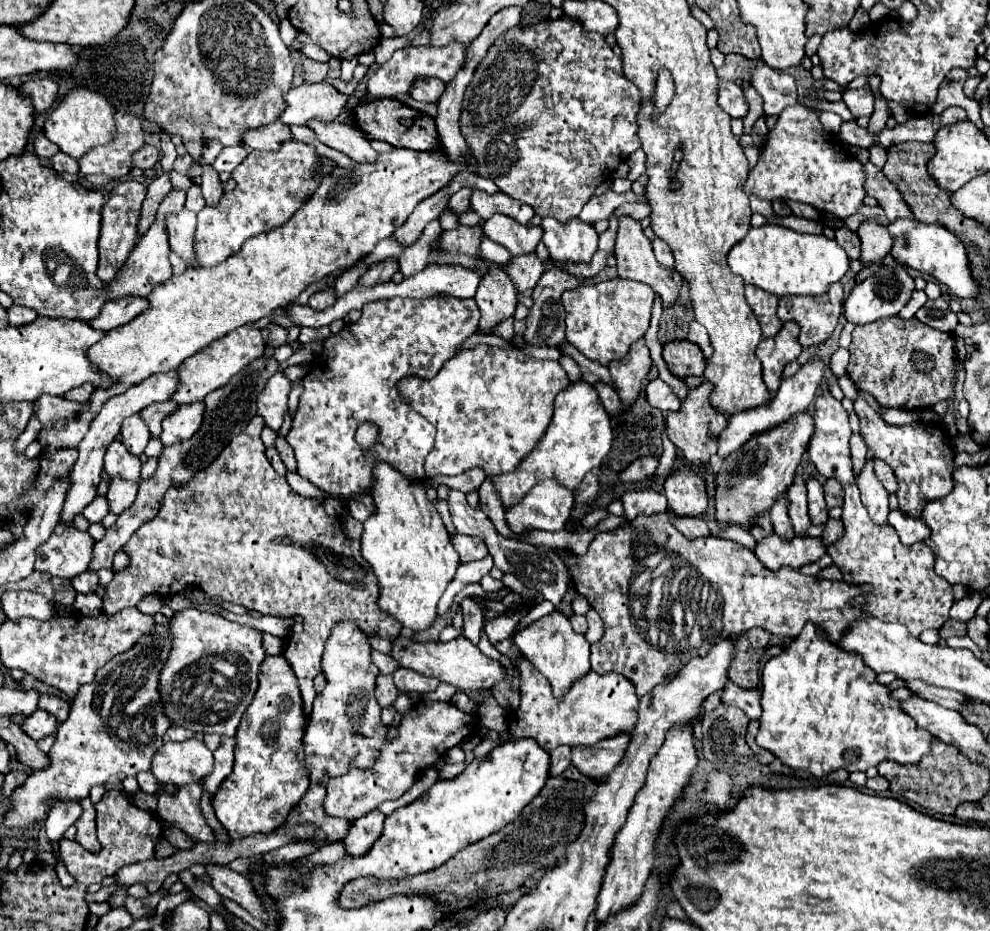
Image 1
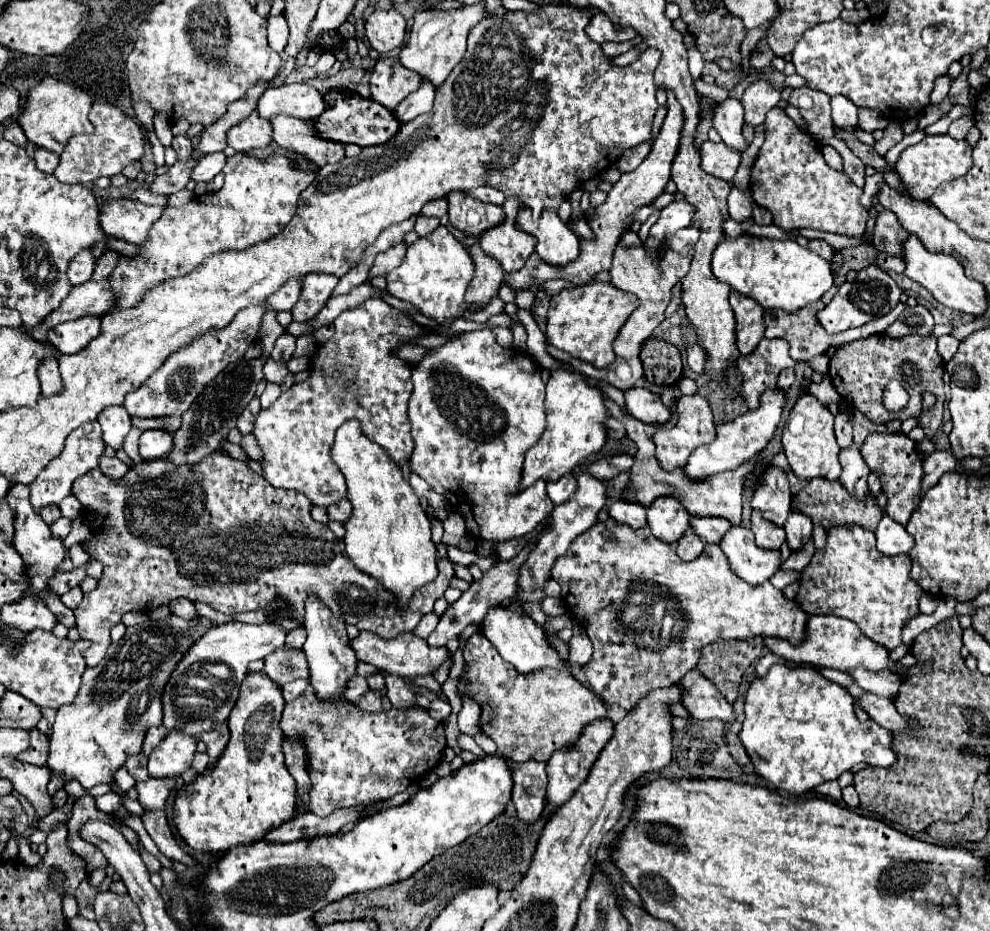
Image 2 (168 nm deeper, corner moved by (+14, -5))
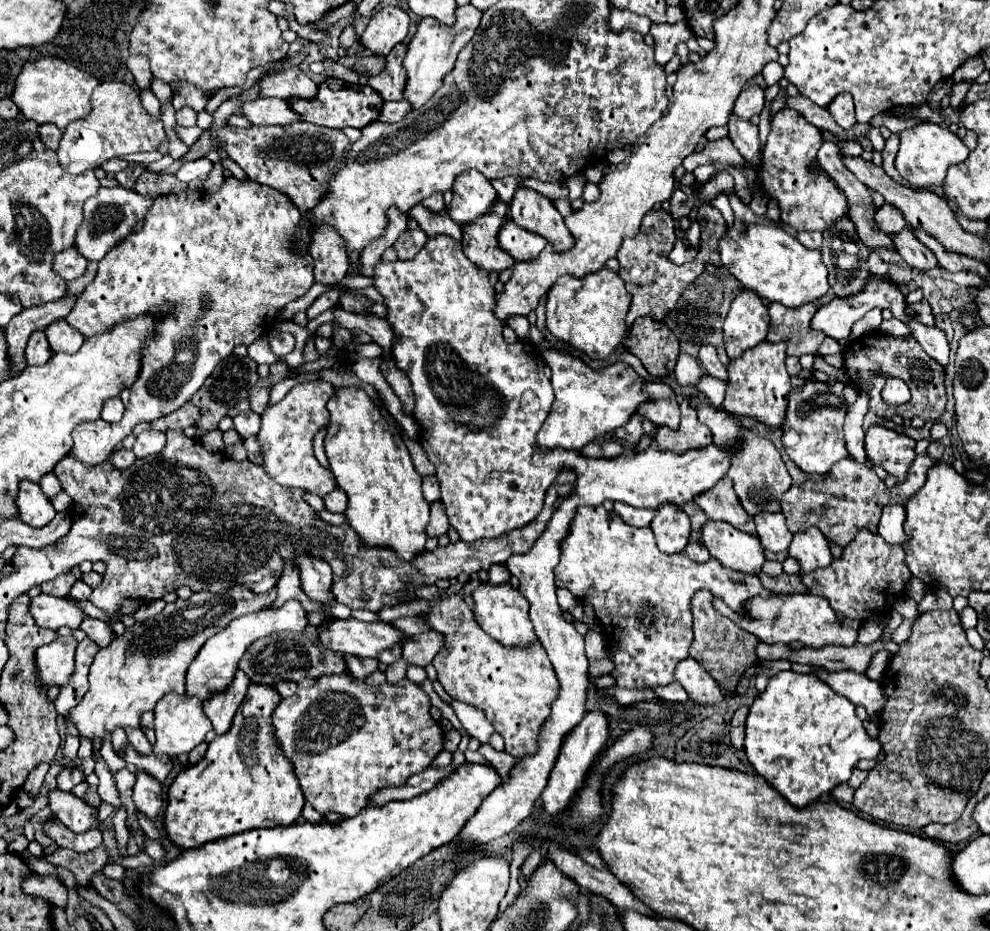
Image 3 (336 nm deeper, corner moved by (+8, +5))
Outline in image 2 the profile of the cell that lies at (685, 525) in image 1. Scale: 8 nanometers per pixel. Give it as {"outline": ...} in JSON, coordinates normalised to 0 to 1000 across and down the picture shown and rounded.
{"outline":[[[693,573],[687,581],[683,581],[681,585],[681,592],[685,594],[685,598],[689,603],[699,603],[699,600],[705,600],[705,596],[709,594],[711,590],[711,583],[701,575],[701,573]]]}

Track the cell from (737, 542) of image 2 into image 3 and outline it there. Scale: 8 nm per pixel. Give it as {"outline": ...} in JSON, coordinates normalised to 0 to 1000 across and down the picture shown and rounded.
{"outline":[[[715,560],[705,573],[705,579],[715,588],[717,596],[735,611],[764,618],[774,605],[766,575],[752,573],[737,562]]]}

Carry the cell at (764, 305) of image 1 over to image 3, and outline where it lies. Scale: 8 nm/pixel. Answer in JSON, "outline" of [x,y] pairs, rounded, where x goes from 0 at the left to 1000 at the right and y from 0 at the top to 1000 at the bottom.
{"outline":[[[752,310],[739,323],[731,345],[731,371],[737,386],[747,383],[754,375],[764,373],[776,360],[778,338],[772,323]]]}

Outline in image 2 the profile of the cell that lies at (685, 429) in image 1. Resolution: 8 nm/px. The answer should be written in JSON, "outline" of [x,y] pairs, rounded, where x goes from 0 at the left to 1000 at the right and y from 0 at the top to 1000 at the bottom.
{"outline":[[[707,424],[687,426],[687,431],[685,431],[685,454],[679,461],[663,463],[659,469],[659,474],[663,478],[663,493],[665,493],[667,502],[673,506],[689,502],[703,480],[715,478],[721,472],[723,472],[723,461],[721,461],[721,452],[719,452],[719,441],[715,437],[715,431]]]}

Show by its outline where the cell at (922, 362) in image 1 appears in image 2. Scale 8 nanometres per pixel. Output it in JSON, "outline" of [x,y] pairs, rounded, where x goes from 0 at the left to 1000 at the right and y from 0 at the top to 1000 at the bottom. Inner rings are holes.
{"outline":[[[879,360],[875,364],[867,364],[861,368],[855,368],[844,375],[842,383],[838,386],[836,403],[848,422],[851,431],[859,437],[871,441],[881,454],[897,454],[901,450],[915,452],[919,448],[927,450],[927,456],[933,461],[935,469],[941,472],[947,459],[952,456],[952,433],[954,433],[954,388],[945,377],[945,362],[929,362],[929,360],[917,360],[909,364],[899,364],[893,360]],[[899,407],[907,407],[911,416],[917,420],[919,431],[917,435],[907,441],[895,441],[891,435],[891,422]],[[941,422],[945,426],[945,435],[939,439],[931,437],[931,424]]]}

